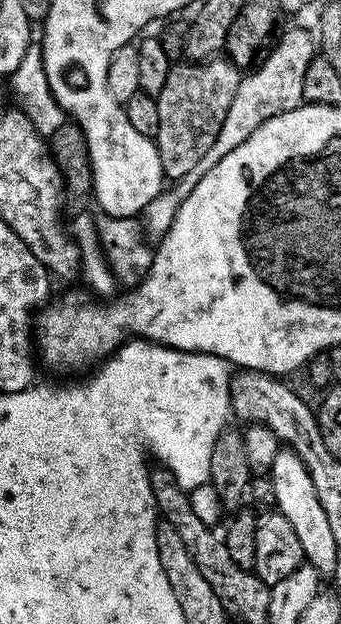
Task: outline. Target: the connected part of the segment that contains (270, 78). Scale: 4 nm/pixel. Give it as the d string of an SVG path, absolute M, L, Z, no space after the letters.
M290 30L284 34L270 46L270 54L253 67L236 88L236 96L232 96L232 108L228 108L228 116L224 116L224 124L220 128L220 136L216 136L216 144L212 144L212 148L204 152L204 156L196 163L196 168L192 168L192 172L177 178L171 185L174 186L171 190L170 187L163 189L162 193L157 194L146 205L144 218L150 221L148 234L151 239L161 239L162 235L168 232L180 204L188 200L188 192L192 192L192 188L200 184L200 176L204 176L204 172L211 170L215 164L220 164L220 160L224 160L224 156L228 156L232 148L240 148L240 144L244 144L244 140L248 140L248 136L252 136L252 132L256 132L260 124L272 120L272 116L303 105L304 72L308 72L308 64L316 56L316 38L306 30Z

